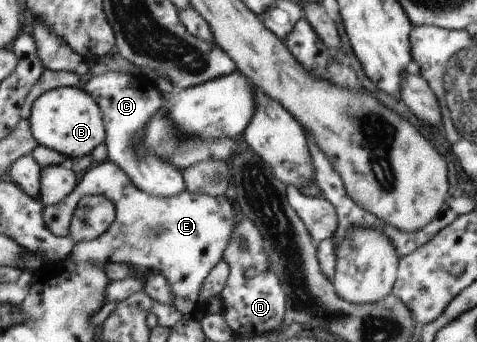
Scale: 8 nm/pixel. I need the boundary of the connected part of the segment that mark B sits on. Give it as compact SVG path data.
M62 87L48 91L35 102L29 120L31 133L39 145L47 146L70 159L93 155L106 141L102 108L88 94L87 88Z

